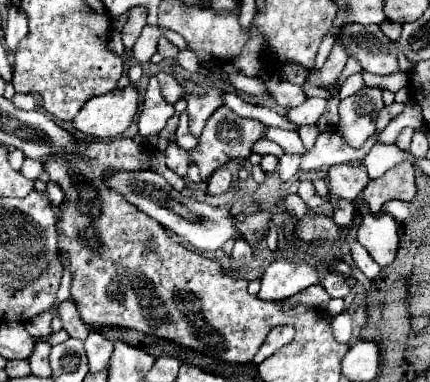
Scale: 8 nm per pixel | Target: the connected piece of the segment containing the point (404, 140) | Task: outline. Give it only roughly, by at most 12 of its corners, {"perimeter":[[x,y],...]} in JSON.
{"perimeter":[[403,128],[395,146],[409,152],[413,128]]}

